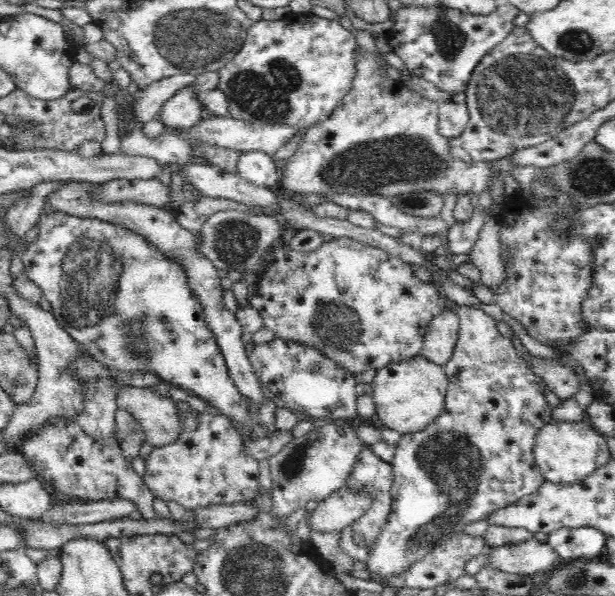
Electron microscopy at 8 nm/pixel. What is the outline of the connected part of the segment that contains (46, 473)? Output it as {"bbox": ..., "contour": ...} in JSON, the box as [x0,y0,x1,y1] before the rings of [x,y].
{"bbox":[22,417,158,517],"contour":[[[53,417],[48,419],[47,423],[42,427],[42,431],[36,434],[36,437],[31,437],[30,441],[24,441],[24,445],[22,445],[22,455],[24,459],[30,465],[30,469],[34,470],[37,477],[40,477],[40,480],[49,485],[51,491],[58,491],[60,495],[66,495],[66,497],[76,497],[77,499],[82,499],[82,501],[114,501],[117,499],[126,500],[126,502],[130,502],[130,505],[139,511],[144,517],[157,517],[158,513],[154,510],[154,494],[150,491],[150,488],[144,483],[144,480],[138,473],[134,470],[132,466],[131,459],[132,457],[126,457],[124,455],[124,450],[122,449],[121,443],[119,439],[116,437],[116,423],[115,423],[115,431],[110,433],[110,435],[90,435],[85,431],[82,427],[78,426],[76,422],[70,420],[68,417]]]}

